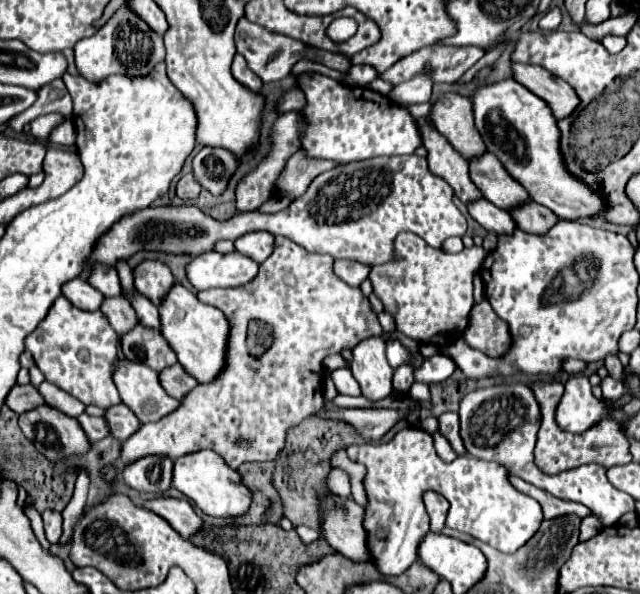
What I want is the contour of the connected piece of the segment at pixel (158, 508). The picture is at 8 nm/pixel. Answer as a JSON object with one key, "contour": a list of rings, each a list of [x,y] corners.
{"contour":[[[153,498],[145,502],[145,508],[165,518],[183,538],[191,538],[199,530],[203,530],[203,520],[195,514],[193,506],[187,500],[177,498]]]}

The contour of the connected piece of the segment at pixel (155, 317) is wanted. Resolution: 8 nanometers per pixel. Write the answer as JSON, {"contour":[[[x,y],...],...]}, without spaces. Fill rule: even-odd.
{"contour":[[[133,294],[129,298],[129,302],[133,304],[137,316],[139,316],[139,324],[147,326],[147,328],[155,328],[155,330],[161,330],[161,318],[159,318],[159,310],[157,306],[153,306],[145,296],[141,294]]]}

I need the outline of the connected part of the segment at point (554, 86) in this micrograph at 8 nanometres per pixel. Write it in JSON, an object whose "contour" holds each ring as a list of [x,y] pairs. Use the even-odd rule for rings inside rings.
{"contour":[[[513,64],[513,74],[519,84],[523,84],[549,104],[555,120],[571,116],[581,102],[577,92],[567,82],[561,82],[561,78],[549,74],[547,70],[541,70],[539,66]]]}

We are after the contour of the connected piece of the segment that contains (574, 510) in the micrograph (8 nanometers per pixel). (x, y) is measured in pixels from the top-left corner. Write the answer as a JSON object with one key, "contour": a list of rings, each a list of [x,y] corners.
{"contour":[[[513,476],[511,482],[513,482],[513,486],[517,490],[521,490],[523,494],[535,498],[541,504],[545,518],[557,518],[557,516],[565,516],[565,514],[575,514],[579,518],[585,518],[585,516],[591,514],[591,510],[587,506],[575,504],[575,502],[567,502],[567,500],[559,500],[559,498],[543,492],[541,488],[533,488],[529,482],[525,482],[525,480],[517,478],[517,476]]]}

